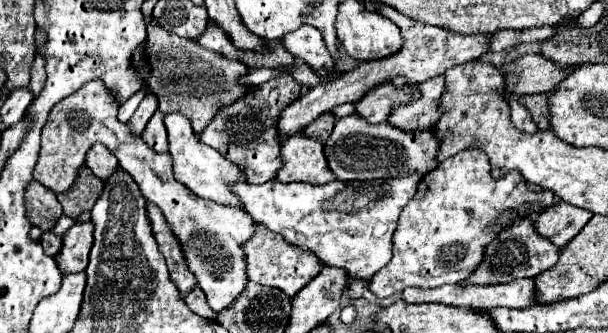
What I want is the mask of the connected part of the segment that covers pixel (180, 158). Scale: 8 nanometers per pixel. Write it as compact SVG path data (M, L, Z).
M178 112L176 114L168 114L164 118L164 122L166 122L166 130L168 130L168 154L172 156L174 178L178 182L182 182L186 188L190 188L196 196L210 198L210 200L220 202L220 204L240 206L240 200L236 198L236 194L232 194L228 190L228 182L244 180L244 174L240 174L240 170L236 170L236 166L232 166L232 162L228 162L216 150L204 146L198 140L196 132L192 130L188 118L184 118L182 114L178 114Z

